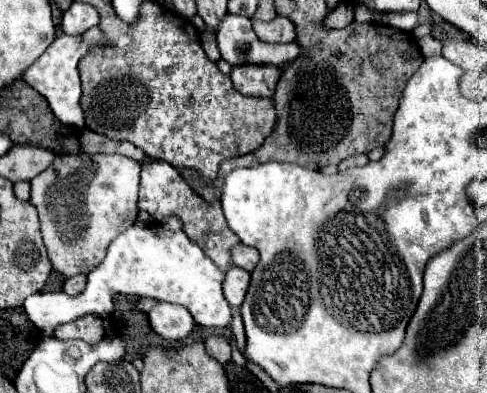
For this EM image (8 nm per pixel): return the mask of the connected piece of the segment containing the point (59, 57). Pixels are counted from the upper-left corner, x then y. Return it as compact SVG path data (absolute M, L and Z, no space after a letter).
M92 27L90 31L86 31L82 37L72 37L72 35L60 35L54 39L54 43L40 55L40 59L36 59L36 63L24 73L24 81L34 87L36 91L40 91L54 117L68 127L76 127L76 129L84 129L84 115L80 109L80 75L78 75L78 61L86 55L86 51L90 51L90 47L94 47L96 43L104 43L104 37L100 33L98 27Z

